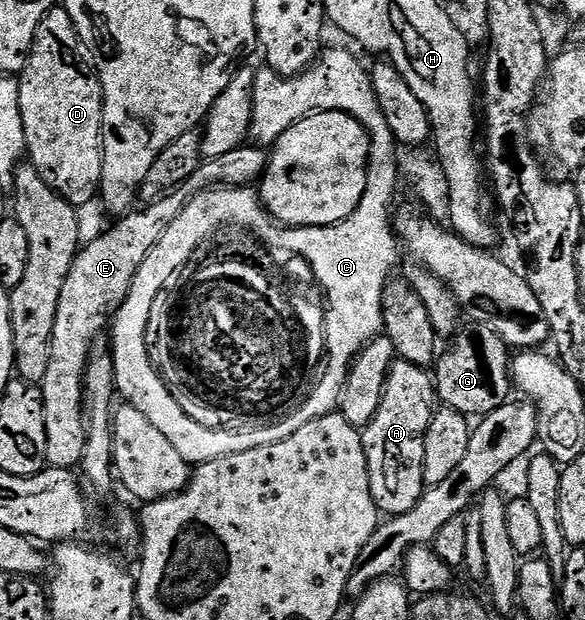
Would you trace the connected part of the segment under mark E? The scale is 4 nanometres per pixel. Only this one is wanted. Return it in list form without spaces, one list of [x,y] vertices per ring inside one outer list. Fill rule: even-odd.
[[[243,143],[225,155],[203,160],[192,175],[172,195],[164,195],[156,203],[119,216],[114,226],[107,228],[98,237],[87,240],[81,246],[72,263],[72,271],[68,271],[68,279],[64,279],[64,287],[60,291],[60,307],[56,307],[56,327],[52,327],[52,356],[48,359],[48,372],[41,383],[42,402],[44,403],[44,427],[48,435],[48,451],[46,464],[52,469],[69,469],[81,466],[84,447],[86,446],[86,407],[82,384],[86,378],[86,364],[95,352],[94,340],[107,332],[112,318],[124,303],[128,291],[132,287],[132,279],[136,279],[136,271],[140,271],[140,263],[148,259],[148,251],[160,243],[164,231],[172,227],[172,223],[182,214],[182,208],[193,201],[200,193],[218,186],[250,187],[261,178],[266,171],[268,153],[265,148],[253,143]]]

